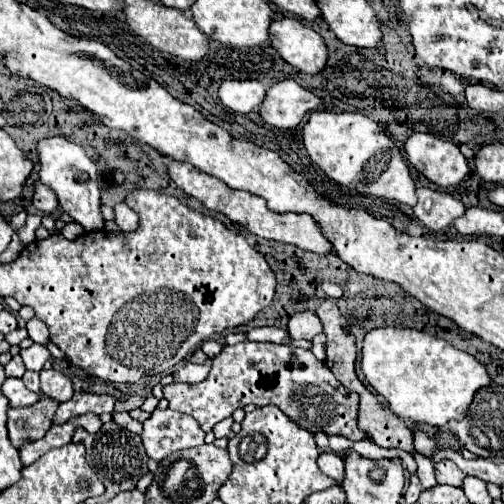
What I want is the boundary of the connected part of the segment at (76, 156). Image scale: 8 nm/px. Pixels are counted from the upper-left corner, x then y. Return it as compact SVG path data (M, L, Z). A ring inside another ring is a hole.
M50 136L38 142L38 164L40 172L38 178L42 184L50 186L50 190L58 196L58 206L70 214L76 222L80 222L86 230L102 230L104 218L100 216L100 190L96 184L96 164L86 156L82 146L62 138L62 136Z

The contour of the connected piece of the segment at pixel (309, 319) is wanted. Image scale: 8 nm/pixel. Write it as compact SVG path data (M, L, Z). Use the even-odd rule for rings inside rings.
M308 310L298 312L288 320L288 334L294 340L298 340L298 338L312 340L320 332L322 332L322 324L320 324L320 318L314 312L308 312Z

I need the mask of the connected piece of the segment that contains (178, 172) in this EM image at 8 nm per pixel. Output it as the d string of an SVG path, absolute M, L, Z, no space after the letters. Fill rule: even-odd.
M168 162L168 176L192 198L200 200L208 210L212 212L220 212L224 216L228 216L232 222L248 228L252 234L266 238L266 240L276 240L276 242L284 242L284 244L294 244L302 250L314 252L314 254L332 254L332 242L322 234L322 228L314 222L314 218L310 214L276 214L272 210L268 210L266 200L260 196L252 196L248 192L238 192L234 188L230 188L226 182L206 176L204 172L196 170L192 164L186 162Z

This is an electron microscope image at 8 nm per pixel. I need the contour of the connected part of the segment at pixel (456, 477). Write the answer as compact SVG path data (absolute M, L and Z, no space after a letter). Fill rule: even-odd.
M442 460L434 464L436 470L436 480L438 484L450 484L450 486L462 486L462 480L466 478L466 474L462 474L462 470L458 470L456 464L452 464L450 460Z

